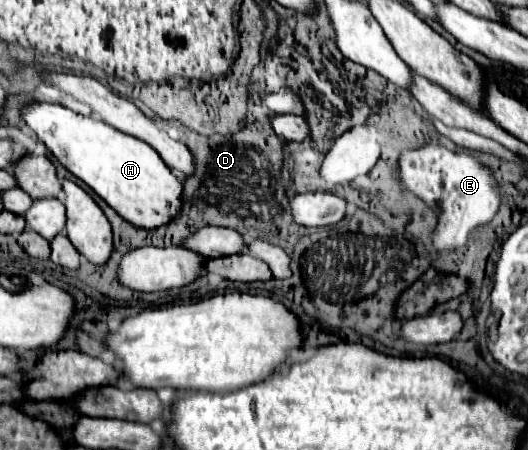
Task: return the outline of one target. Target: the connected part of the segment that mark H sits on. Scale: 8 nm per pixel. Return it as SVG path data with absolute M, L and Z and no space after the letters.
M29 103L21 107L23 123L77 179L87 183L105 203L135 227L155 229L179 213L183 185L147 143L125 135L111 125L75 113L55 103Z

